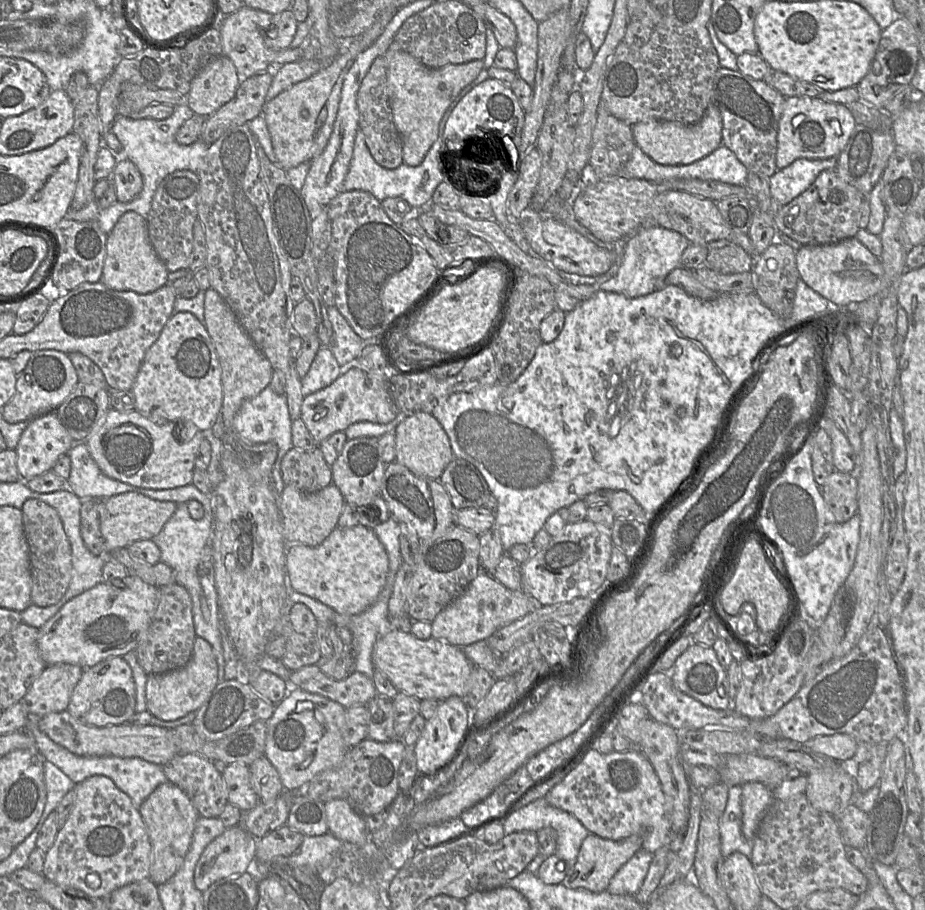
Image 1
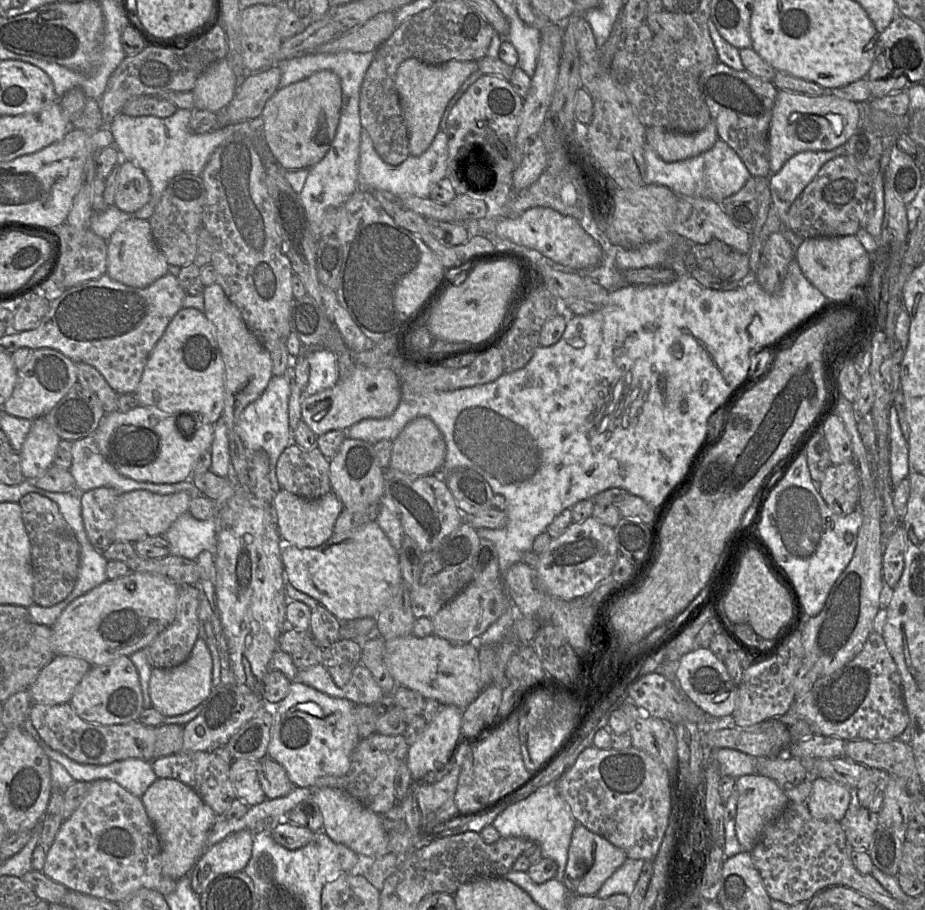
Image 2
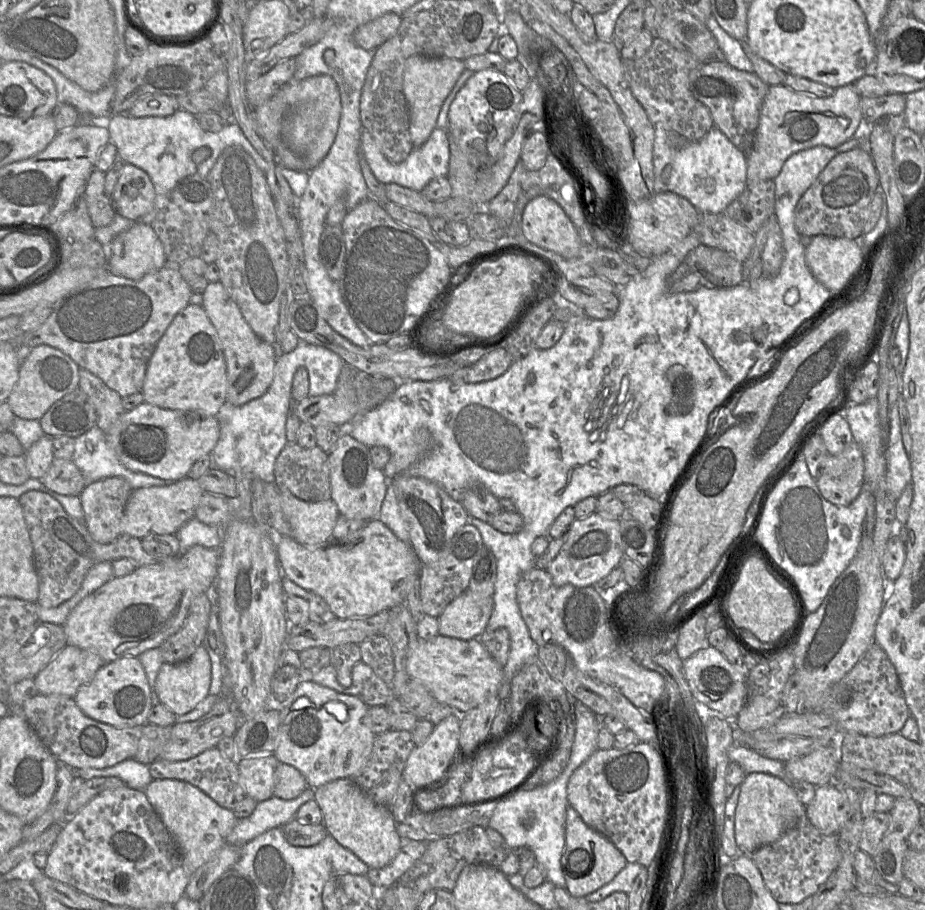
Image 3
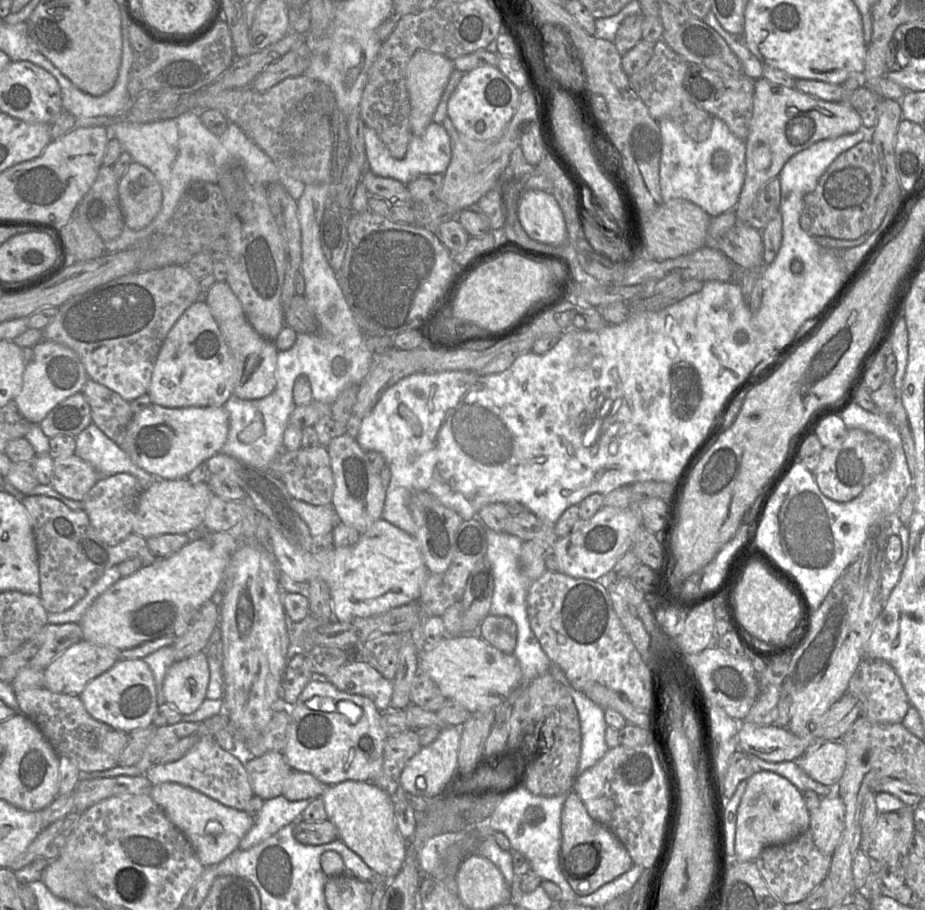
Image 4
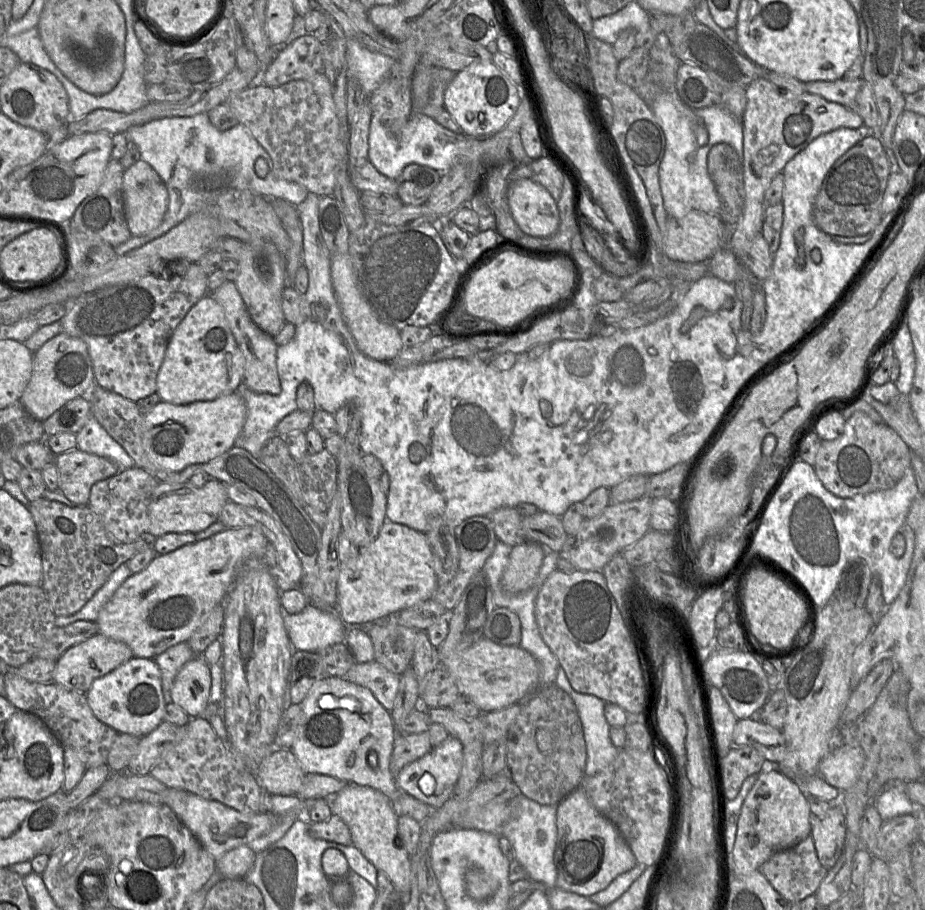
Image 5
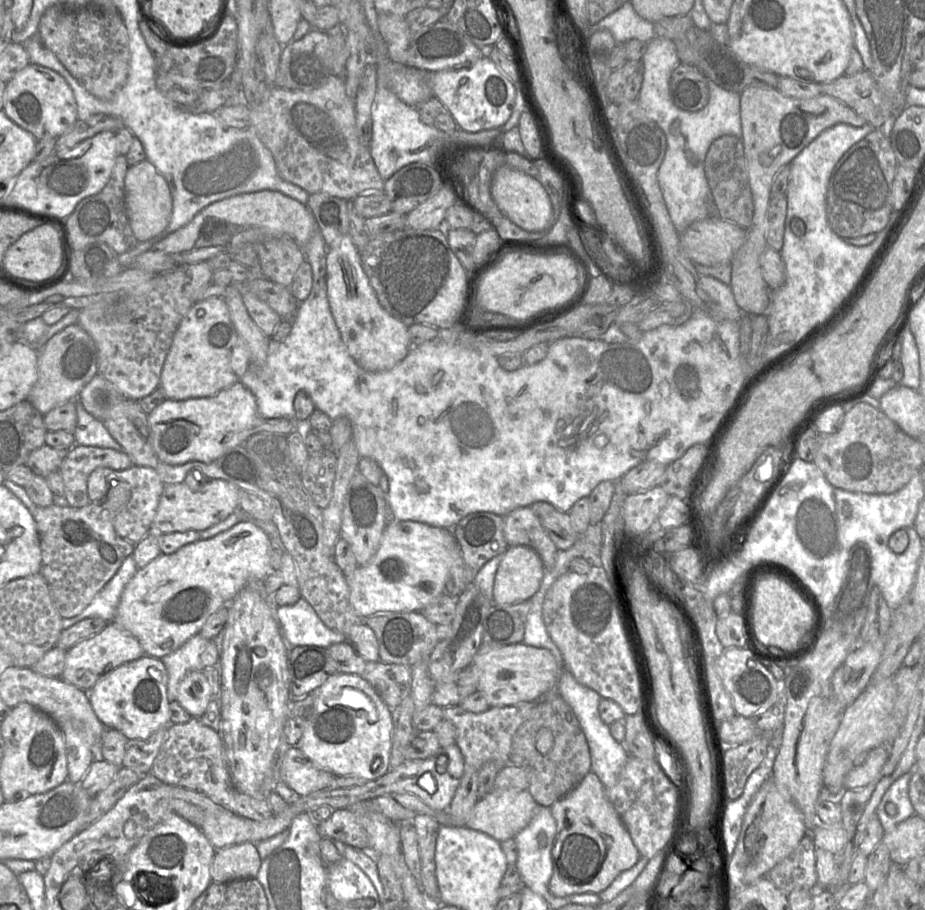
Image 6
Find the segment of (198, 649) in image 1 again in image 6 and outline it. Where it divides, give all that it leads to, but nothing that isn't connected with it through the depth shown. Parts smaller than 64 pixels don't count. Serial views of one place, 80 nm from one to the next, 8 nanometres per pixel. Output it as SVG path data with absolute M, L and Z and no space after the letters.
M190 671L181 680L177 702L191 715L200 718L212 701L212 686L201 671Z

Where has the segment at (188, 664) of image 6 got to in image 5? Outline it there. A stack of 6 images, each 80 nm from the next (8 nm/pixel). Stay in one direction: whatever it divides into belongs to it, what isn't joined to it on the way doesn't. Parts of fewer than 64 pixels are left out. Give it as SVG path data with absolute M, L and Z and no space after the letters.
M185 641L169 647L154 658L161 672L162 692L166 705L172 702L170 691L176 674L194 657L196 654Z

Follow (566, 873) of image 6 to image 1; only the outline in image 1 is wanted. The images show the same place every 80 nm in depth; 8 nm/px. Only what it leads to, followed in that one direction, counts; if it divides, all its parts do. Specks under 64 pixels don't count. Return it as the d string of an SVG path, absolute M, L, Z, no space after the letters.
M590 833L582 842L575 864L562 884L570 889L586 889L594 893L605 891L614 874L642 848L640 835L621 840L609 840Z

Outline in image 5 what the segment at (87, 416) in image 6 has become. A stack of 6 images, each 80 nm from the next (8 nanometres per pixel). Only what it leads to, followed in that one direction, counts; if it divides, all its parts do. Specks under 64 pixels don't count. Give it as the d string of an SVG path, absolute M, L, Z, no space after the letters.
M91 415L75 435L79 450L106 458L116 464L120 470L135 466L123 447L106 432L94 416Z

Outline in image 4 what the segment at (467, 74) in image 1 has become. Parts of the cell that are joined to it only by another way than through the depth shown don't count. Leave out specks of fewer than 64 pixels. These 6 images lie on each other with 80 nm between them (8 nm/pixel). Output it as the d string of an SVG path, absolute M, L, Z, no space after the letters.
M418 50L411 57L406 68L406 85L410 98L410 129L412 135L422 135L432 122L449 77L454 70L453 60L439 53Z

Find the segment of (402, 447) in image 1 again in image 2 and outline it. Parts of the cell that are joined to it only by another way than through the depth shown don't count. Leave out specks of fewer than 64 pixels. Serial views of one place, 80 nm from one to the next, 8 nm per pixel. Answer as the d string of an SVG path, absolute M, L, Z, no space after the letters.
M420 416L409 422L393 441L389 467L410 475L438 474L446 451L437 425L429 417Z

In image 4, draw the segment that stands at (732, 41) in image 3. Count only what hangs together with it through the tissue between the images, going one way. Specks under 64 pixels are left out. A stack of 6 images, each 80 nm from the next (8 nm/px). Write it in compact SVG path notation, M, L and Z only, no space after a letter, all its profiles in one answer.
M711 10L704 17L703 21L726 41L730 49L740 60L744 75L754 80L763 76L763 64L744 43L735 39L735 35L723 29Z

